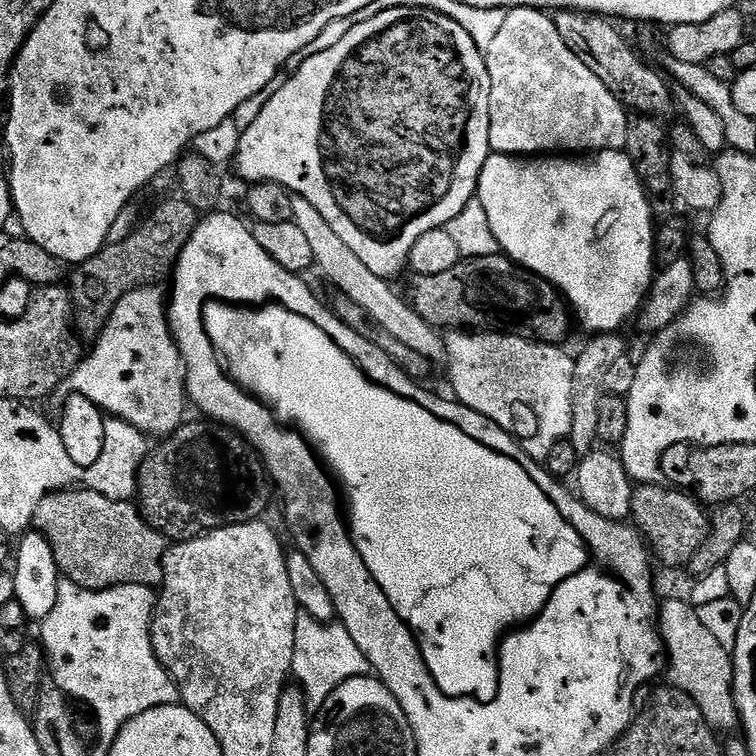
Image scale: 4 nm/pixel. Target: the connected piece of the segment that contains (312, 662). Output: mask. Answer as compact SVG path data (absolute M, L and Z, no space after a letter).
M300 613L296 619L294 630L294 662L292 663L292 676L301 692L304 694L304 701L308 703L309 709L319 710L350 678L366 676L372 672L370 662L362 650L358 650L358 642L350 638L350 630L346 630L339 622L323 624L321 620L310 618L310 614Z

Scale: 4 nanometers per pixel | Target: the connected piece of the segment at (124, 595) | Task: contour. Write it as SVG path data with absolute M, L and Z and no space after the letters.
M61 579L58 602L54 602L54 610L50 610L50 614L39 625L38 640L44 649L51 679L73 701L81 700L92 707L96 715L96 728L100 731L101 753L109 752L128 720L138 718L138 714L146 710L179 701L180 692L176 689L172 675L158 662L152 645L152 614L156 611L157 599L157 593L146 584L123 584L117 588L92 592Z

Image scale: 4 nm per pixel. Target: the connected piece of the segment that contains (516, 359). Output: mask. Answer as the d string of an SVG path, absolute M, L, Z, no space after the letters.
M452 330L444 336L444 351L448 376L452 379L455 399L470 410L490 418L503 432L513 436L532 460L543 462L546 454L560 440L571 434L571 402L574 390L576 361L564 353L563 347L555 344L540 344L517 336L506 336L491 330Z

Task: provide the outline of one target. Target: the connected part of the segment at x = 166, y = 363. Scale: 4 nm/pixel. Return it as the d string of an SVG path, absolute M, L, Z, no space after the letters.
M159 287L139 288L122 298L114 306L106 326L100 331L92 353L85 355L80 363L69 371L67 380L60 385L61 397L81 395L88 398L94 406L100 408L109 417L116 417L134 426L149 437L163 438L171 436L181 424L185 423L184 404L186 405L186 373L184 359L176 338L172 335L170 308L166 296Z

